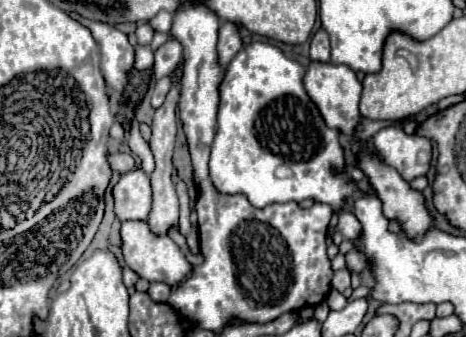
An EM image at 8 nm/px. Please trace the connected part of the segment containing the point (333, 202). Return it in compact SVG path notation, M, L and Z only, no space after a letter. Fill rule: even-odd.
M252 42L232 58L220 84L218 128L210 156L210 180L218 192L240 192L256 208L264 208L274 202L300 202L304 198L314 198L316 202L330 204L334 210L342 206L344 198L354 194L354 184L348 184L348 176L344 172L340 134L324 124L320 112L316 114L316 104L310 100L302 84L304 72L306 70L298 62L286 58L276 46L264 42Z

